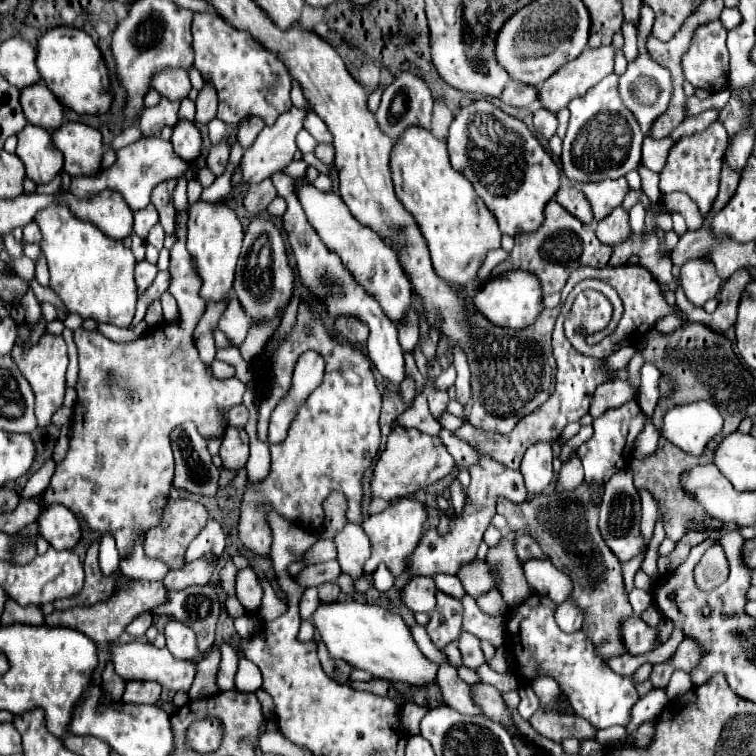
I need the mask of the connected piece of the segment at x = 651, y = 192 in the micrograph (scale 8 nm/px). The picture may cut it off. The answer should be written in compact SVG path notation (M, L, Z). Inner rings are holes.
M642 164L638 166L641 178L641 188L650 199L653 206L658 206L661 201L661 193L658 187L659 174L645 168Z

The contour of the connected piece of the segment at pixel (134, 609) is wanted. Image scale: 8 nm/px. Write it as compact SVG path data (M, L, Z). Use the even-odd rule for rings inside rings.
M130 579L130 585L120 587L118 591L114 591L110 599L98 601L92 607L74 607L74 609L68 609L68 611L54 611L52 615L46 617L44 623L50 625L50 627L58 625L58 627L78 629L86 637L90 637L94 643L114 643L120 637L120 633L124 633L124 629L132 623L132 619L146 613L148 609L160 607L162 603L166 603L166 589L164 589L162 581L136 581L136 579Z

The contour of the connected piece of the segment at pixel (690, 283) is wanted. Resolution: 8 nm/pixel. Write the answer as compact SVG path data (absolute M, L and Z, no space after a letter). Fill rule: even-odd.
M690 259L680 269L680 279L686 297L694 305L704 305L708 299L716 297L720 291L722 279L718 277L714 263L706 259Z

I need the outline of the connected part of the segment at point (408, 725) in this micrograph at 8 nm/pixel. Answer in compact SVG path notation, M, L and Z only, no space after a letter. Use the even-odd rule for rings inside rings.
M408 703L400 711L400 725L408 735L420 735L420 721L422 717L430 711L428 705L418 705L418 703Z

